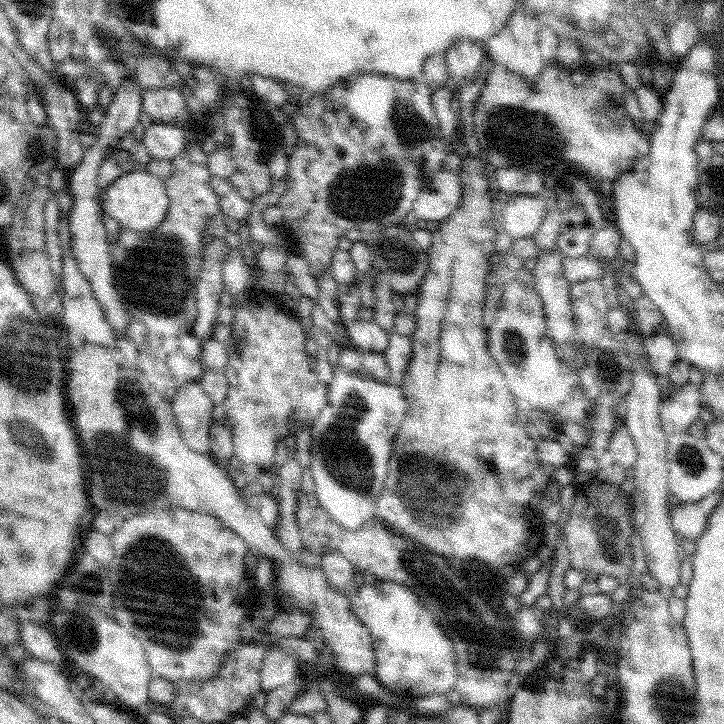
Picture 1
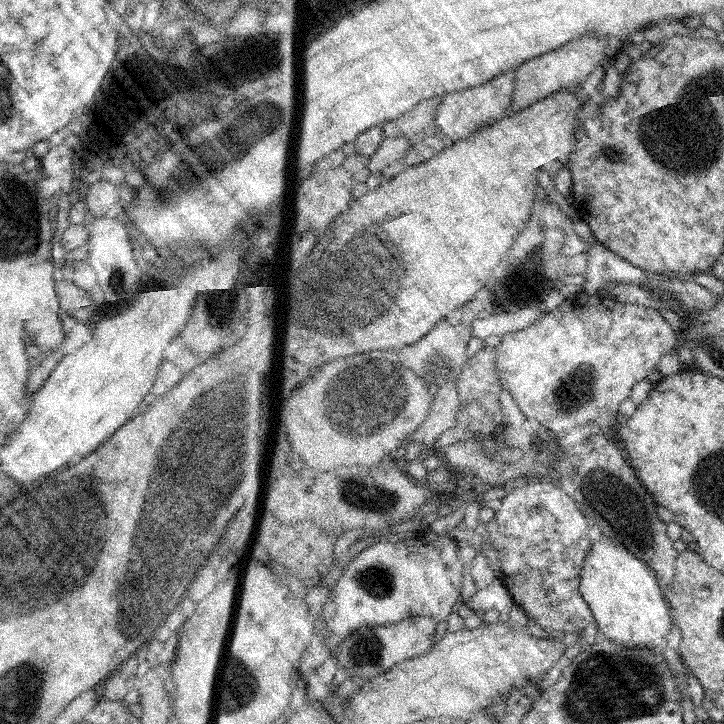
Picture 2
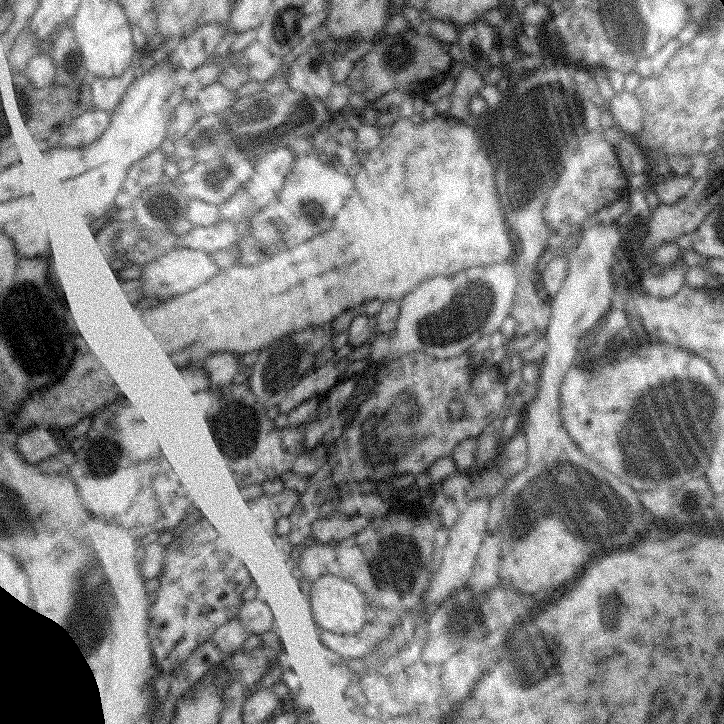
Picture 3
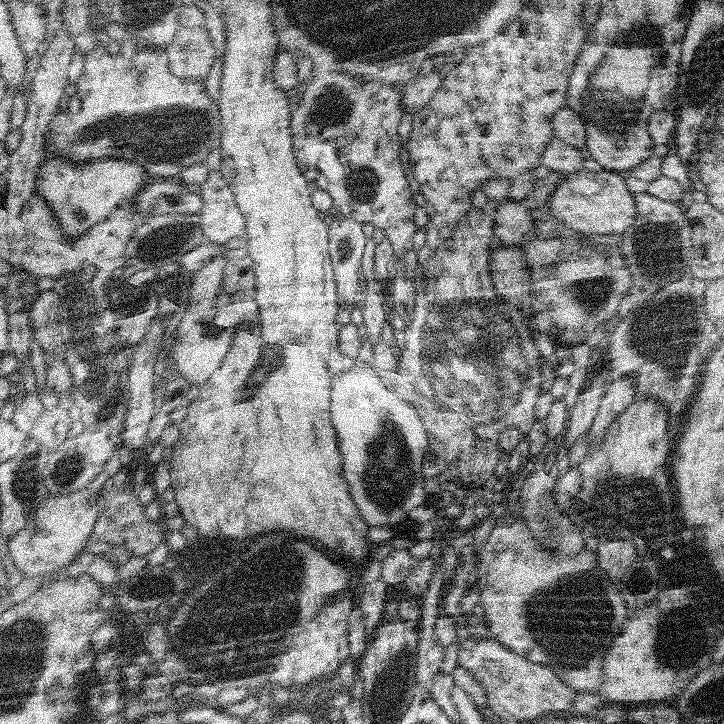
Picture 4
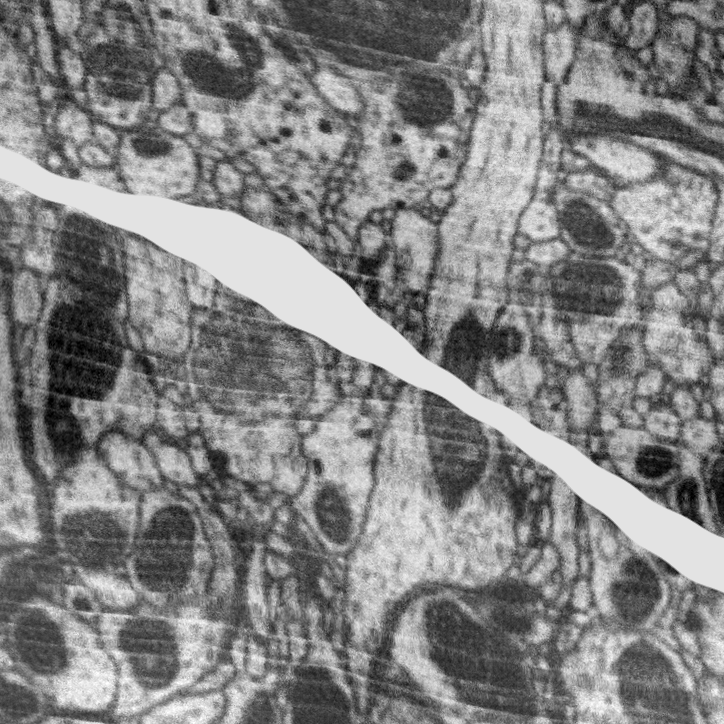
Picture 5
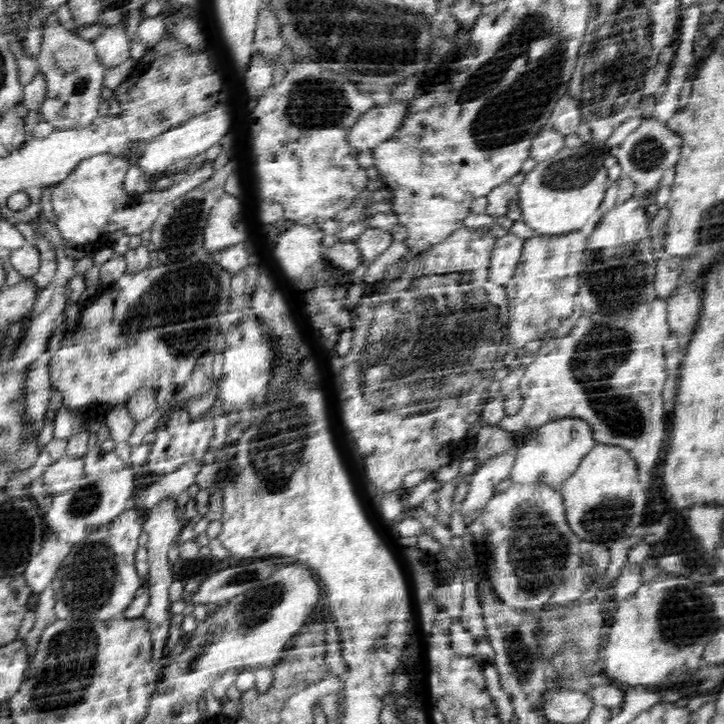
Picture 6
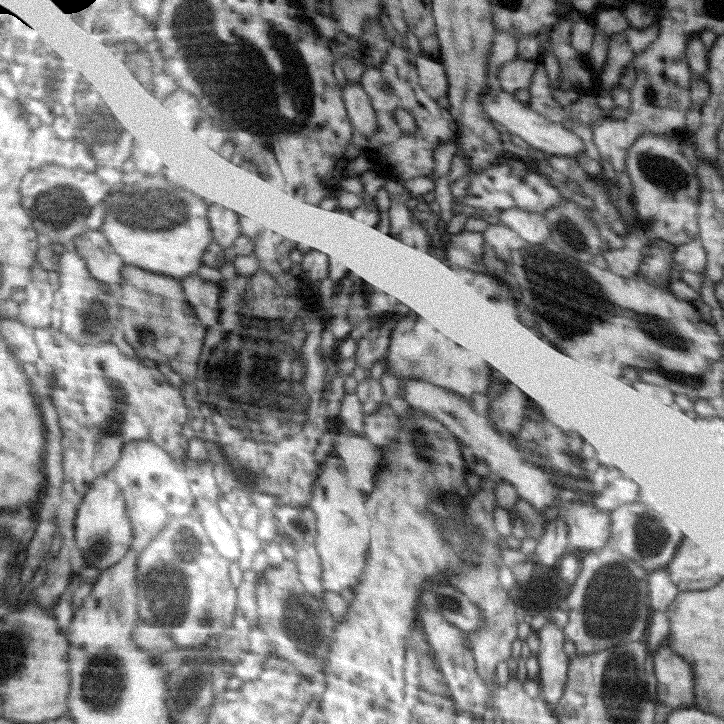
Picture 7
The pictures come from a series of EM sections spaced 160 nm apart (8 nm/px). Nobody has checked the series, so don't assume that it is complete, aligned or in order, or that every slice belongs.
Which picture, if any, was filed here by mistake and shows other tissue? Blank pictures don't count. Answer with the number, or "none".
2

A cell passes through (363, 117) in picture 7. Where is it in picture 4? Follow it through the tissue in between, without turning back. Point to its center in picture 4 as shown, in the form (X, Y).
(418, 91)

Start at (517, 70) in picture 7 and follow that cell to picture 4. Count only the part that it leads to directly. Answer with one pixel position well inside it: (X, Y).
(191, 53)

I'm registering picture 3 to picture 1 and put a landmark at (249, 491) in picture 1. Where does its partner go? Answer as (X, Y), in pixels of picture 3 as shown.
(524, 385)

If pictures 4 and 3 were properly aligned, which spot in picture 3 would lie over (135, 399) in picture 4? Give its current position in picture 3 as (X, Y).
(313, 133)

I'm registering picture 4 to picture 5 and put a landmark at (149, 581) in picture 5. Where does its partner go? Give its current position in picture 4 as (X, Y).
(569, 561)

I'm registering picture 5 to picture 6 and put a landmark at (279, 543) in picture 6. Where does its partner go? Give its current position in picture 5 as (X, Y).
(445, 567)

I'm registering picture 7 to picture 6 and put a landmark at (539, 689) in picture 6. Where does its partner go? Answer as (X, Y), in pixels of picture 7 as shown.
(164, 717)

